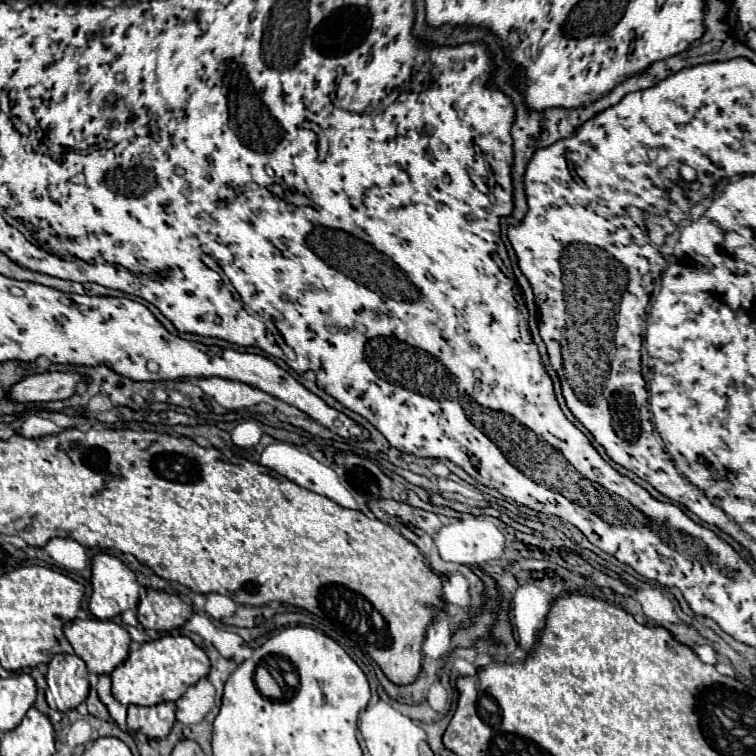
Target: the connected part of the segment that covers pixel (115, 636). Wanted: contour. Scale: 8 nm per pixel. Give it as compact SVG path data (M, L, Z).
M73 619L69 623L65 623L63 633L67 637L67 641L71 643L75 655L79 655L85 665L87 671L93 675L103 675L103 673L111 673L119 663L123 663L123 659L129 653L129 643L131 637L129 633L113 623L113 621L99 621L99 619Z

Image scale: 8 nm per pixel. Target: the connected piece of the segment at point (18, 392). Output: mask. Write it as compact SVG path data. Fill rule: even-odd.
M39 373L17 381L9 389L7 399L15 403L67 399L75 393L75 385L79 381L81 375L77 373Z

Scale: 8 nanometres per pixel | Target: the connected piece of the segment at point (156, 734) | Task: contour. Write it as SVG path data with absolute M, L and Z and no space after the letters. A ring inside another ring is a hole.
M163 701L151 707L129 705L127 727L129 731L139 731L149 739L163 739L175 723L175 703Z

